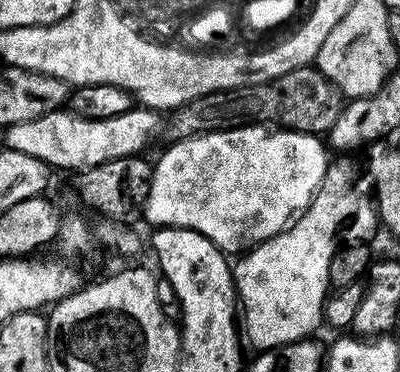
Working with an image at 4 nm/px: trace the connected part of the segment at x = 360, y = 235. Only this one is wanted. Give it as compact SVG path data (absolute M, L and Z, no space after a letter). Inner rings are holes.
M336 158L325 170L317 192L308 208L291 221L283 232L255 245L232 264L232 282L236 285L236 299L242 313L242 336L256 347L256 350L275 350L299 340L307 340L319 324L322 324L326 297L330 292L328 275L330 258L345 242L368 242L378 229L378 213L371 195L364 196L360 185L360 172L352 158Z

